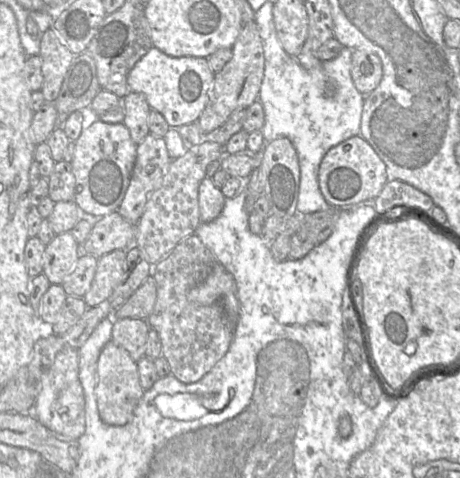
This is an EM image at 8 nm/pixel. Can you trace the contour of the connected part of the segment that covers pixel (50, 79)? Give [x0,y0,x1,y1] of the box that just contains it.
[39,28,75,103]

